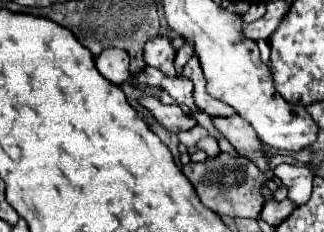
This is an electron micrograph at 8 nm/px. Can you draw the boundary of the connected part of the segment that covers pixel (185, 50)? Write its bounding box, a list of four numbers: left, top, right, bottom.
[174,44,192,72]

